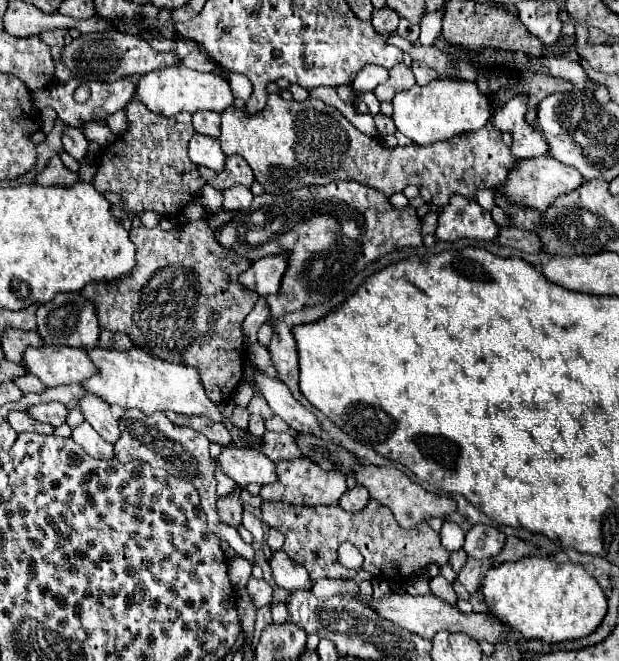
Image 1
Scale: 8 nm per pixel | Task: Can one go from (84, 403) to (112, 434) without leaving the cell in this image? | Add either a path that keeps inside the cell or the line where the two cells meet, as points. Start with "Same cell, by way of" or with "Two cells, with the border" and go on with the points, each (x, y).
Same cell, by way of (113, 432)

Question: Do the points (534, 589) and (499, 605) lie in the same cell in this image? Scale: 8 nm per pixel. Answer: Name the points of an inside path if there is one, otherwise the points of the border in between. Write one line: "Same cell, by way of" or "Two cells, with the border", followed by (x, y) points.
Same cell, by way of (516, 592)

